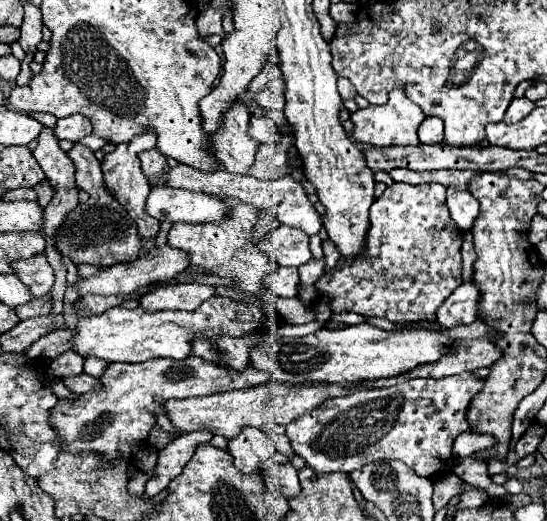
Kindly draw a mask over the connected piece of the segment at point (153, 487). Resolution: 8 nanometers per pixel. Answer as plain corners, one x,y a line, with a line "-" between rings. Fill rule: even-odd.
184,433
178,439
174,439
172,443
168,443
160,455
158,455
158,465
156,465
156,477
152,481
148,481
148,489
144,491
142,499
152,499
154,495
158,495
162,489
166,489
166,485
178,477
182,473
182,467
192,459
194,451
198,445
204,445
212,439
210,433

